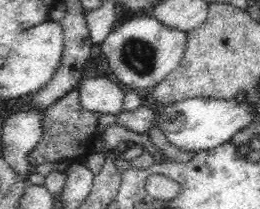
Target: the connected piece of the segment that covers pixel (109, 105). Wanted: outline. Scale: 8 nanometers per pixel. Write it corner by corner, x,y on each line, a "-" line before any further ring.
105,76
84,77
77,83
82,108
99,115
118,115
122,111
124,91

